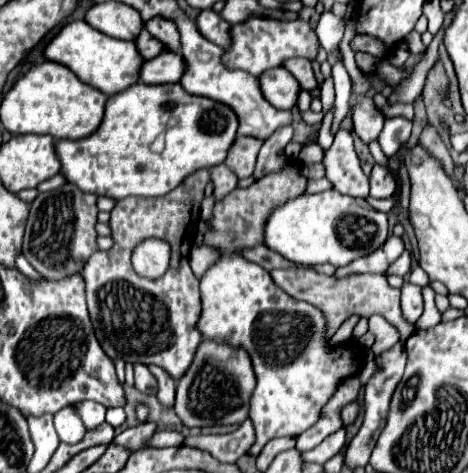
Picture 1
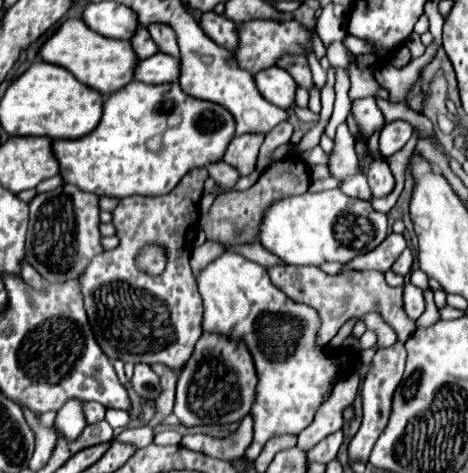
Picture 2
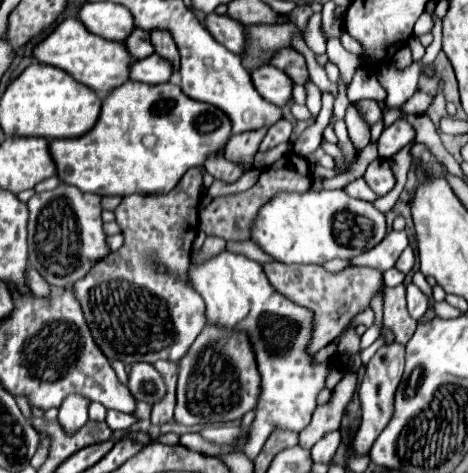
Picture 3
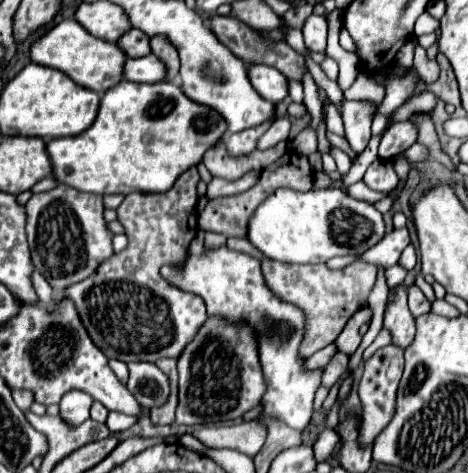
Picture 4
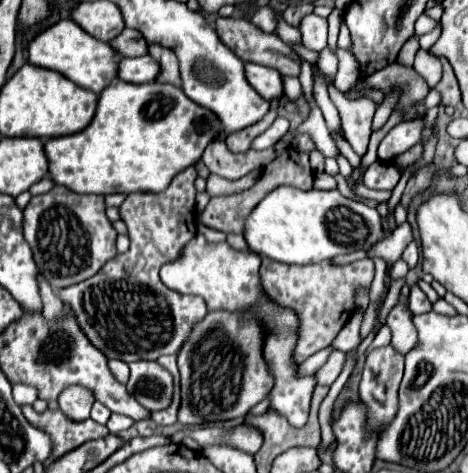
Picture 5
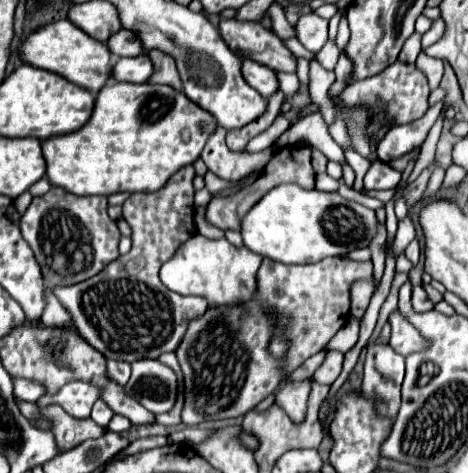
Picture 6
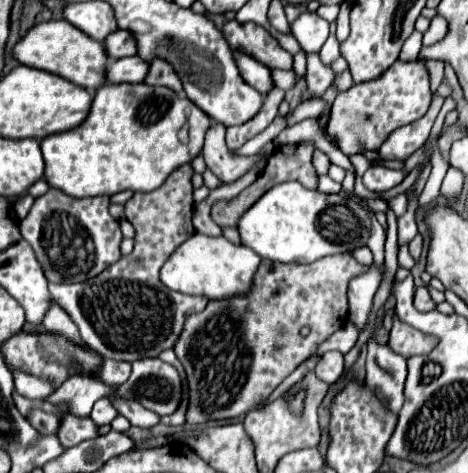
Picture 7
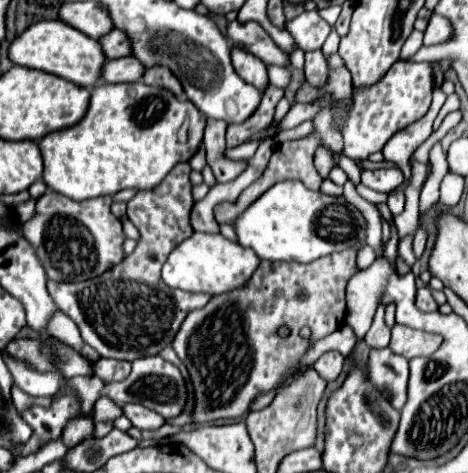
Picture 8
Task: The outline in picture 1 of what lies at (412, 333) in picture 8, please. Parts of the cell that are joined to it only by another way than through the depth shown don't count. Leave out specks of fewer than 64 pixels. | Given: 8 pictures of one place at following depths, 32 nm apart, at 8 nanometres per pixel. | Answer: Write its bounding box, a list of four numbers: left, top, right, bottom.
[270,268,416,342]

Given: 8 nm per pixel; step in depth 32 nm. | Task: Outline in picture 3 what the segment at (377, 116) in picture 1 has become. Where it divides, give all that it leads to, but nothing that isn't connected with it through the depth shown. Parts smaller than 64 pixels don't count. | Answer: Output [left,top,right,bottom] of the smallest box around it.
[356,100,382,126]

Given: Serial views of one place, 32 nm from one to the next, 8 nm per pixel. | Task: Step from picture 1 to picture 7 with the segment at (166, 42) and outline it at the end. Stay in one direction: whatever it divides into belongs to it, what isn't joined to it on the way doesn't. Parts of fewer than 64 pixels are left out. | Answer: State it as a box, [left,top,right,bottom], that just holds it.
[144,60,182,94]

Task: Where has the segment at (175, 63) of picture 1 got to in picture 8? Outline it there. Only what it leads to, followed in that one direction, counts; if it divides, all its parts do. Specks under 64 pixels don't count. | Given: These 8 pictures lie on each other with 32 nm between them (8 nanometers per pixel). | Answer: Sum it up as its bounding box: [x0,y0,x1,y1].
[100,56,144,84]

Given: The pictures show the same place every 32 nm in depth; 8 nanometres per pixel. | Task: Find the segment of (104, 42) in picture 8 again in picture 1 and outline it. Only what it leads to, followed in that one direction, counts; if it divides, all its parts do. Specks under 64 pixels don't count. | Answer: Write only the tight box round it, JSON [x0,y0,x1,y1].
[134,28,164,60]

